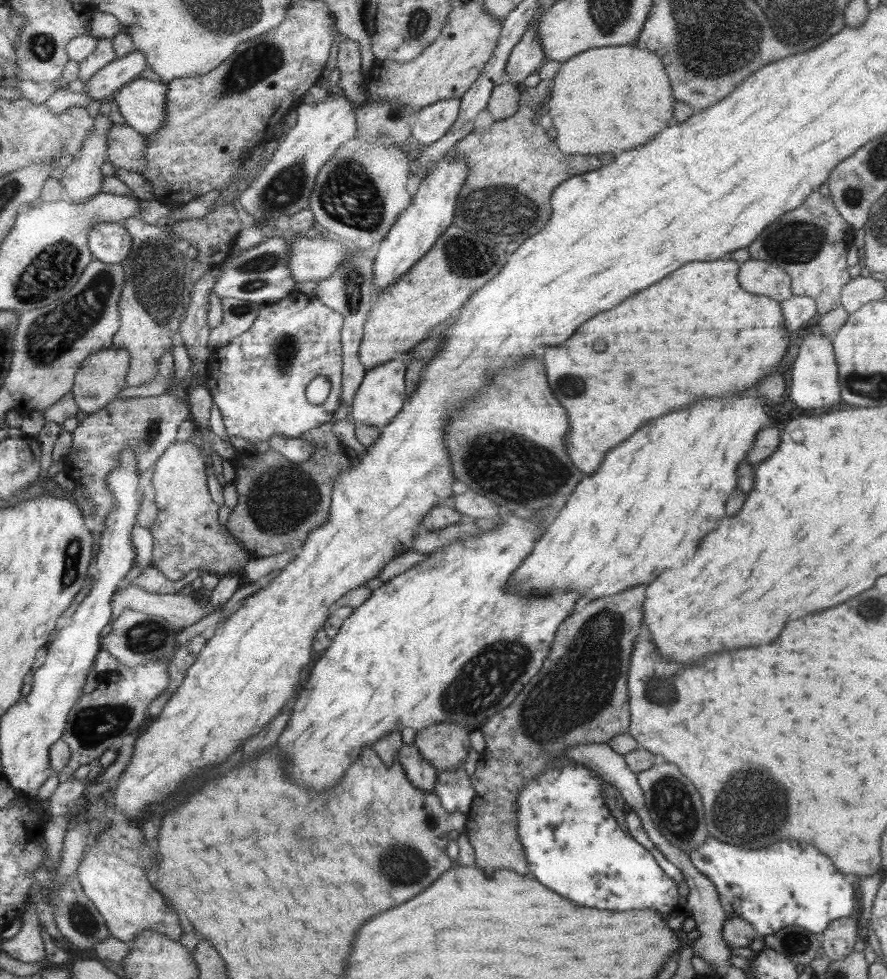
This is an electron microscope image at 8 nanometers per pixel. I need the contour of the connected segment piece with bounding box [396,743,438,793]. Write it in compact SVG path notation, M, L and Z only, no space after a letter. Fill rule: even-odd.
M402 744L402 749L396 756L400 765L406 772L406 777L416 788L433 792L436 784L437 769L434 768L426 759L422 758L416 744Z

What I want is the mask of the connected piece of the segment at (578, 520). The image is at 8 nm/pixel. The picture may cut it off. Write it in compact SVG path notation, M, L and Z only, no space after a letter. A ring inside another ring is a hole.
M746 390L738 398L702 400L686 410L656 418L650 426L642 426L642 430L634 432L622 446L608 452L602 466L583 477L556 518L544 528L532 552L510 575L508 588L516 594L530 596L577 592L579 599L573 610L577 613L585 602L652 582L666 568L692 558L702 538L714 530L724 516L726 500L738 486L738 464L745 460L756 433L770 426L768 412L772 411L772 404L752 392L754 390Z

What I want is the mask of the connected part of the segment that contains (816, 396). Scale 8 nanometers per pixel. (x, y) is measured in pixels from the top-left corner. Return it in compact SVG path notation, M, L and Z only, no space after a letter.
M822 333L803 335L798 355L793 364L789 399L800 408L824 408L840 403L839 370L831 338Z

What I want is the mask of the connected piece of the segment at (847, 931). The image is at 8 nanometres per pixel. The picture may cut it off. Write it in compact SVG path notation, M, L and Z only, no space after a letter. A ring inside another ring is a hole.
M842 917L833 920L823 932L821 948L831 960L838 960L854 951L854 944L859 937L857 922L850 917Z

